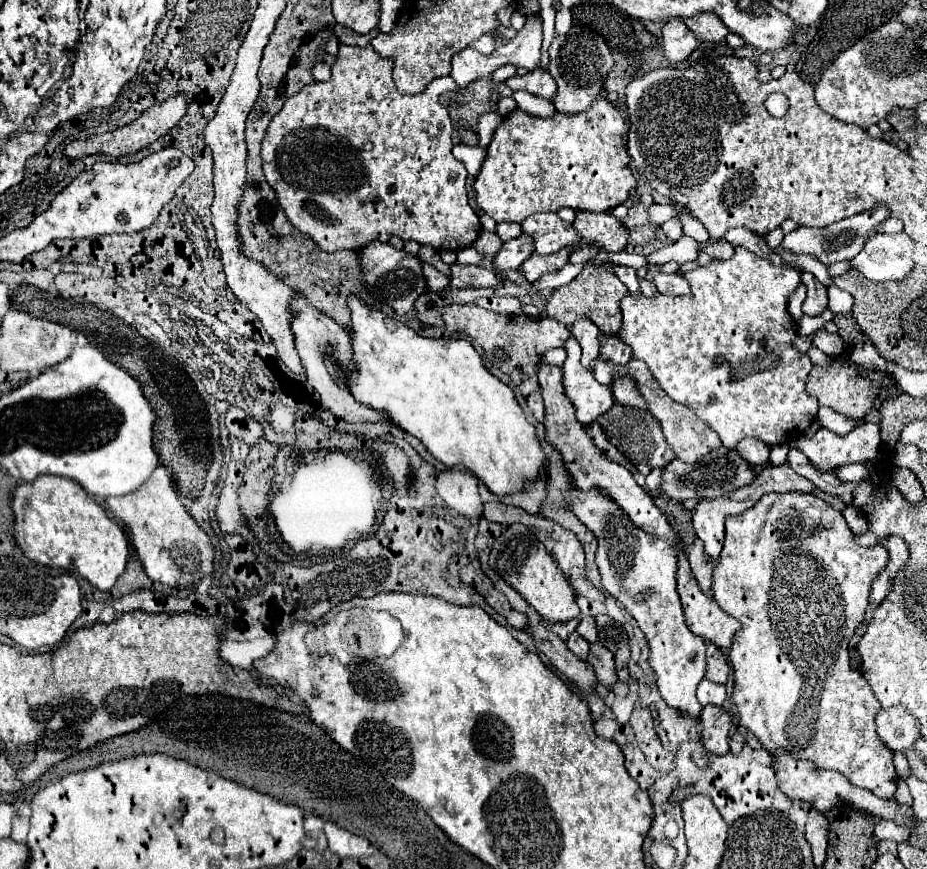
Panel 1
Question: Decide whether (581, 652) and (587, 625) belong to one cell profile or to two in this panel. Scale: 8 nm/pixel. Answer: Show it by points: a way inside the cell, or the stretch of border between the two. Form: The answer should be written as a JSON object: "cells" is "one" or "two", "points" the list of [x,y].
{"cells":"two","points":[[576,632],[579,633],[581,637],[584,637],[590,644]]}

